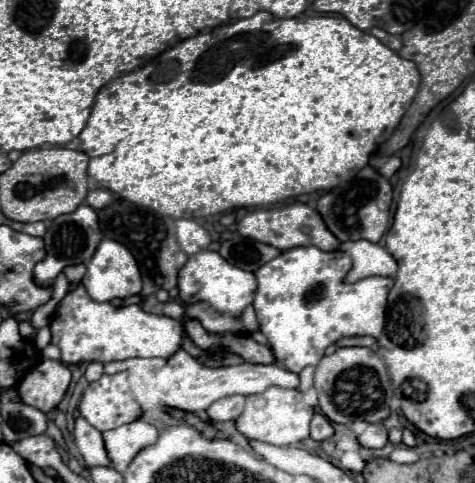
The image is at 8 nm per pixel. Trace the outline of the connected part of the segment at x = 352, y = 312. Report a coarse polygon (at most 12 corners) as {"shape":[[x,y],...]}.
{"shape":[[293,247],[255,271],[275,359],[317,365],[379,337],[389,277],[345,283],[343,251]]}

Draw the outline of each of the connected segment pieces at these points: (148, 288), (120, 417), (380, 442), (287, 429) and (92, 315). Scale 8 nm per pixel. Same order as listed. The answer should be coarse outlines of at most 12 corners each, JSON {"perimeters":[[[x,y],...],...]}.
{"perimeters":[[[115,199],[97,211],[105,239],[139,263],[141,295],[177,285],[175,219]],[[127,373],[85,389],[79,413],[99,431],[131,423],[141,407]],[[373,423],[359,435],[359,443],[379,449],[389,443],[387,427]],[[299,389],[249,395],[237,429],[247,439],[295,445],[313,409]],[[81,283],[49,329],[67,365],[165,359],[177,319],[93,301]]]}

